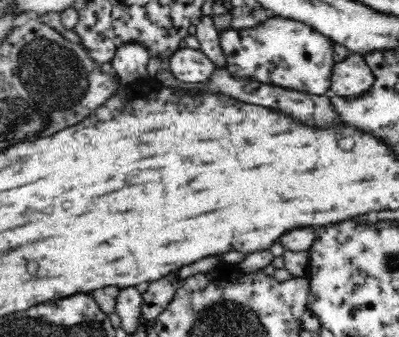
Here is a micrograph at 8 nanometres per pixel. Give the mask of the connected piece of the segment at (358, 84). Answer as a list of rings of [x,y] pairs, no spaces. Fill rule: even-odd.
[[[351,53],[347,59],[337,62],[332,71],[329,94],[335,94],[337,99],[355,99],[361,97],[373,85],[375,76],[372,69],[365,63],[361,53]]]

